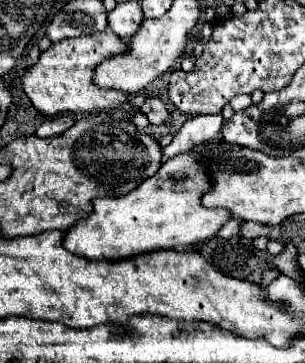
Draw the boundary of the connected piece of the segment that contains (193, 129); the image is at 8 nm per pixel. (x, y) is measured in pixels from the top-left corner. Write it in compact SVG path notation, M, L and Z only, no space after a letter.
M200 115L200 117L188 119L182 125L182 129L174 135L172 143L162 147L162 163L176 157L178 153L192 149L194 143L220 139L218 135L220 129L222 129L222 115Z

